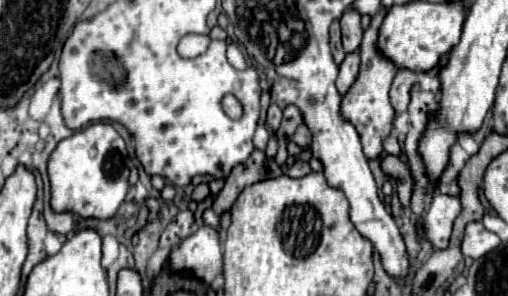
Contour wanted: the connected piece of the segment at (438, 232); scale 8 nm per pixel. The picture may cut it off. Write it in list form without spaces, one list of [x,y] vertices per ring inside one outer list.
[[[437,193],[435,199],[431,201],[425,219],[421,223],[423,237],[435,247],[435,249],[447,249],[449,237],[451,237],[451,227],[455,217],[461,211],[459,197],[449,197]]]

